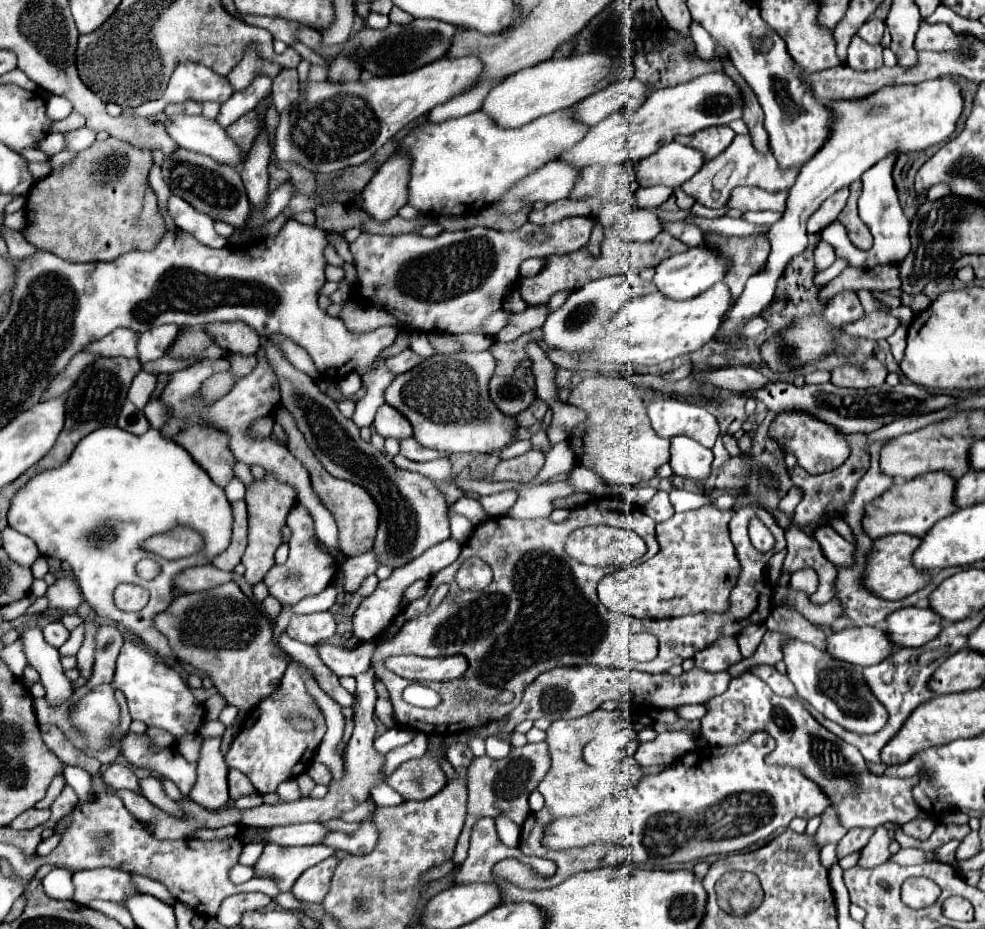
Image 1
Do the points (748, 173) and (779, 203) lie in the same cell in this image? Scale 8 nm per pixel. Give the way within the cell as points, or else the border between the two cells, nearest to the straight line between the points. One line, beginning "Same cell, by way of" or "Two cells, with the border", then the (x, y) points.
Two cells, with the border (727, 206), (727, 199), (730, 199), (731, 191), (739, 187), (753, 186), (769, 190), (770, 192), (789, 191)

